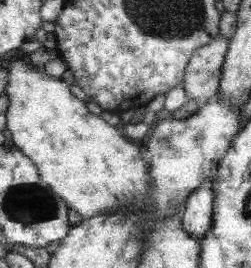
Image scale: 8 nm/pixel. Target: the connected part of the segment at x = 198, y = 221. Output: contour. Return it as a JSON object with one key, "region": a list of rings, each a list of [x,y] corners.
{"region":[[[205,185],[191,194],[187,201],[186,211],[182,219],[185,231],[201,241],[213,229],[213,214],[214,191],[211,186]]]}

